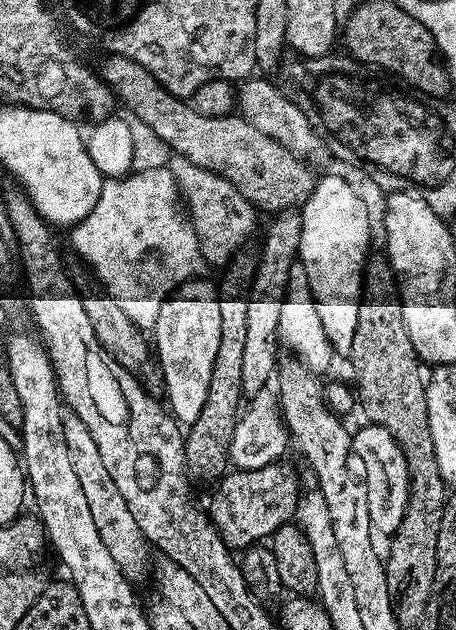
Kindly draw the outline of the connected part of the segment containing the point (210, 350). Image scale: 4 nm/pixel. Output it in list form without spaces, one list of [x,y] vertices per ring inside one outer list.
[[[196,277],[176,287],[161,305],[161,313],[157,313],[157,321],[153,328],[155,351],[159,354],[159,367],[163,370],[163,387],[167,390],[165,403],[170,414],[183,425],[190,425],[197,421],[197,417],[201,414],[206,394],[209,391],[210,374],[213,373],[214,361],[217,358],[217,347],[221,338],[219,291],[215,289],[213,284],[205,280]]]

